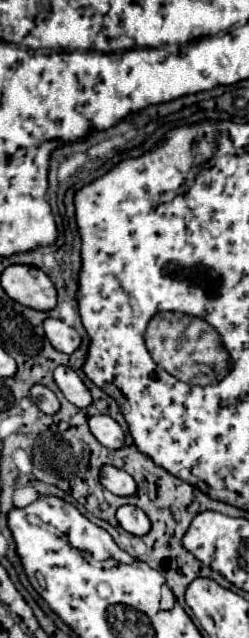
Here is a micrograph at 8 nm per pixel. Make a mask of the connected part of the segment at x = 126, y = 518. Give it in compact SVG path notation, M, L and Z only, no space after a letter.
M121 506L117 510L117 520L127 532L131 532L135 536L145 536L151 530L149 516L137 506Z

